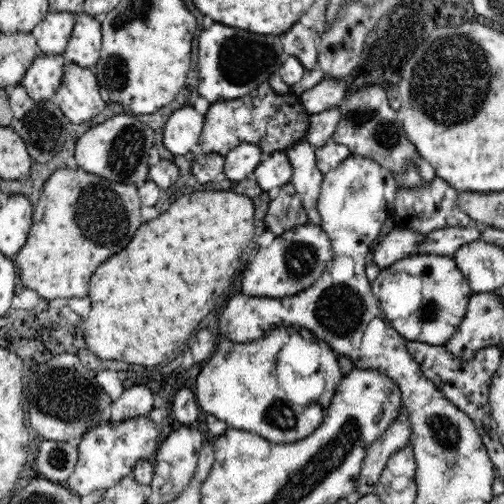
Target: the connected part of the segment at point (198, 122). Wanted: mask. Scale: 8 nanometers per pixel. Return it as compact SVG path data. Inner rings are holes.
M180 108L170 115L163 130L162 150L168 154L188 154L199 143L205 115L194 108Z

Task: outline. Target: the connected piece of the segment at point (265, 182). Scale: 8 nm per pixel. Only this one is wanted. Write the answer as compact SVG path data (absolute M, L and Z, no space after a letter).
M276 151L263 155L254 169L254 178L263 191L280 188L290 182L293 170L286 152Z

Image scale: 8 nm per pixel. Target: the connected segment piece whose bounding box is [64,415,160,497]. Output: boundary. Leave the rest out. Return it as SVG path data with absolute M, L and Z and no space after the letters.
M146 415L128 419L120 424L102 424L94 430L90 430L76 443L78 460L74 473L64 481L72 493L79 497L90 494L94 490L107 489L111 491L121 478L133 472L136 460L151 458L154 456L158 446L159 433L156 424Z

